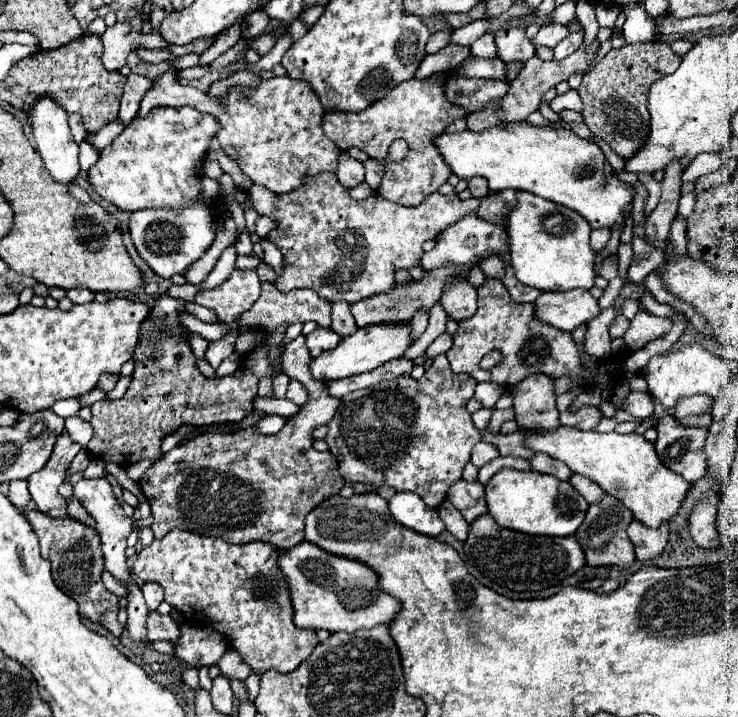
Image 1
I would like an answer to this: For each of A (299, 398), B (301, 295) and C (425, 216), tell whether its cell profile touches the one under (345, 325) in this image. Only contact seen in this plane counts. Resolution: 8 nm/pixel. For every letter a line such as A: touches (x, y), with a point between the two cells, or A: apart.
A: apart
B: touches (330, 315)
C: touches (342, 301)

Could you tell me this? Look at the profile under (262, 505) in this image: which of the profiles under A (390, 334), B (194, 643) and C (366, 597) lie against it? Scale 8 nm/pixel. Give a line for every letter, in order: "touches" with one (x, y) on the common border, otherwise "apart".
A: touches (311, 373)
B: apart
C: touches (293, 546)

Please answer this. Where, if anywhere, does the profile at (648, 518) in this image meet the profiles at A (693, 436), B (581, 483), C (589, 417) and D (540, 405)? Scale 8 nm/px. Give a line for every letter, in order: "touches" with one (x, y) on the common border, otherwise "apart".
A: touches (670, 468)
B: touches (591, 480)
C: touches (577, 428)
D: touches (541, 431)

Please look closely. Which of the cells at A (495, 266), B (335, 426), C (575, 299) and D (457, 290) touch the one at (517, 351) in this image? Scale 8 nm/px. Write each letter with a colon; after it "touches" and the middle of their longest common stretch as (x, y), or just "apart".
A: touches (494, 278)
B: touches (458, 372)
C: touches (547, 322)
D: touches (475, 311)

